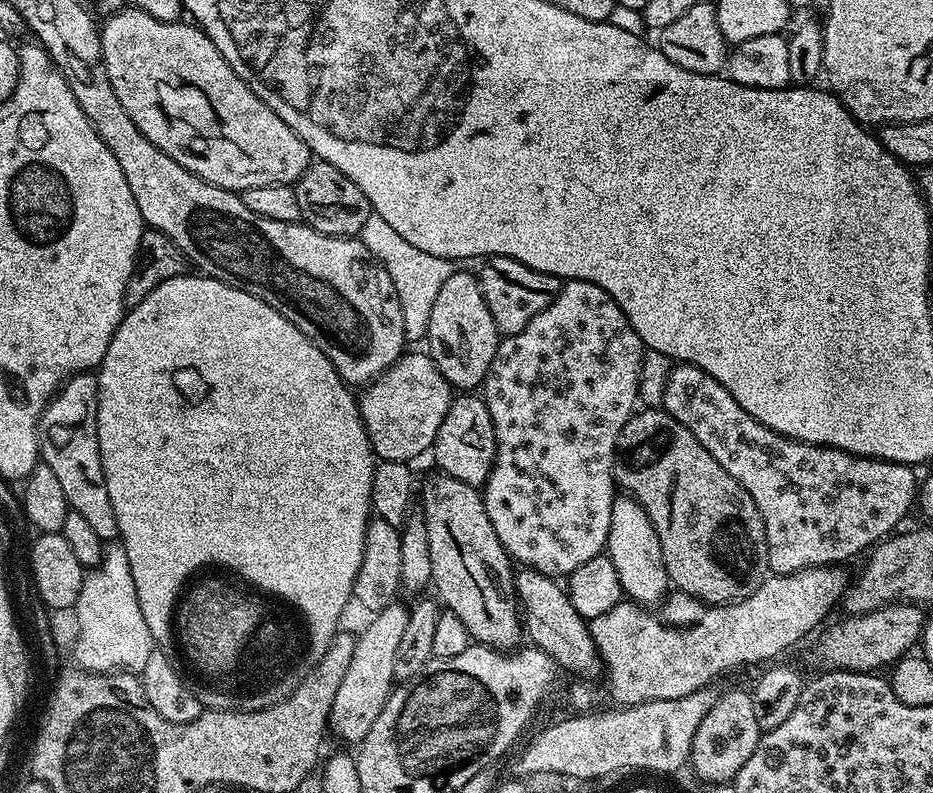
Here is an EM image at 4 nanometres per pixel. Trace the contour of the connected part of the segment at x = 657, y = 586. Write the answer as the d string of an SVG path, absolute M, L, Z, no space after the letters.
M617 495L616 501L612 503L612 509L610 510L610 534L608 535L606 554L610 558L610 562L614 562L619 591L627 599L645 606L656 606L669 595L670 581L668 571L666 570L666 562L662 562L662 546L658 542L658 534L650 522L646 510L642 510L640 503L630 495Z

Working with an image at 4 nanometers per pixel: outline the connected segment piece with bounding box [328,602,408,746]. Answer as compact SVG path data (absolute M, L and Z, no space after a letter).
M393 602L369 620L372 621L365 626L364 633L356 636L350 666L346 674L342 674L342 686L338 686L334 694L334 706L328 715L331 735L333 732L338 739L352 744L348 746L359 745L366 734L370 734L370 726L374 726L378 714L382 714L382 706L386 706L390 698L396 680L394 654L398 654L398 641L406 631L408 608L400 605L400 602Z

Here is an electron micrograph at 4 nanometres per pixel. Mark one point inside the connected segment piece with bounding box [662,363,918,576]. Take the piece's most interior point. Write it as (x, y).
(819, 505)

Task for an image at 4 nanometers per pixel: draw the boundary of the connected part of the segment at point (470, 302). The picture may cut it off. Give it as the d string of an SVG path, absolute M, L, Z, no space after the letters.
M453 270L434 301L426 337L429 356L439 372L453 389L472 390L474 386L479 387L494 360L501 339L494 326L494 318L490 318L490 306L486 306L486 298L482 298L479 279L473 273L471 276L468 272Z

